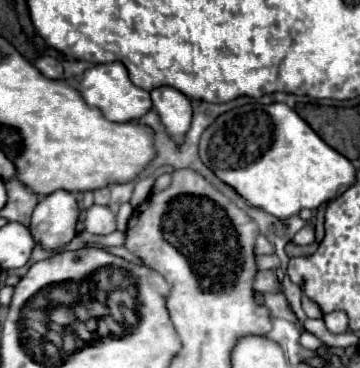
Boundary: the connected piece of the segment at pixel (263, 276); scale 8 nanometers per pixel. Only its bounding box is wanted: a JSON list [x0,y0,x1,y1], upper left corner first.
[252,270,280,292]

